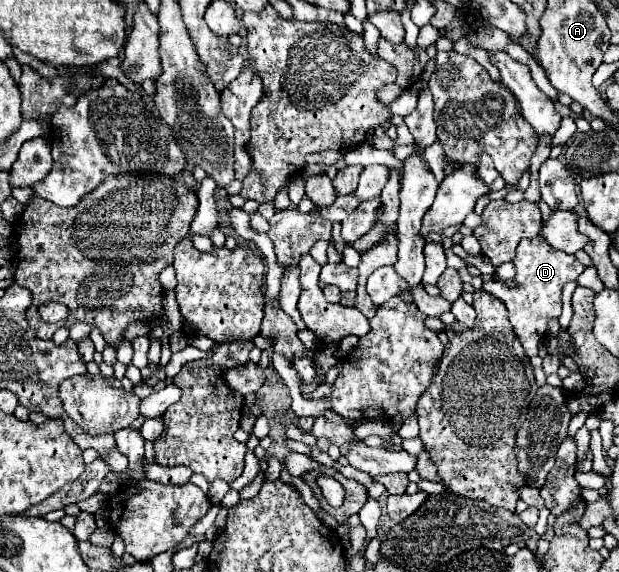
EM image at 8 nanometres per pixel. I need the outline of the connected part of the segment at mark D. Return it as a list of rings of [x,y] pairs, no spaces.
[[[541,237],[523,239],[517,247],[517,255],[515,255],[513,263],[517,269],[515,279],[519,281],[521,287],[509,289],[499,281],[483,281],[483,291],[495,295],[497,299],[501,299],[505,303],[505,307],[509,311],[509,321],[511,321],[519,341],[523,343],[525,353],[529,357],[535,357],[539,351],[537,347],[547,331],[549,319],[559,319],[559,315],[561,315],[561,287],[567,281],[577,279],[585,271],[585,265],[581,265],[575,259],[575,255],[567,255],[567,253],[553,249]]]

